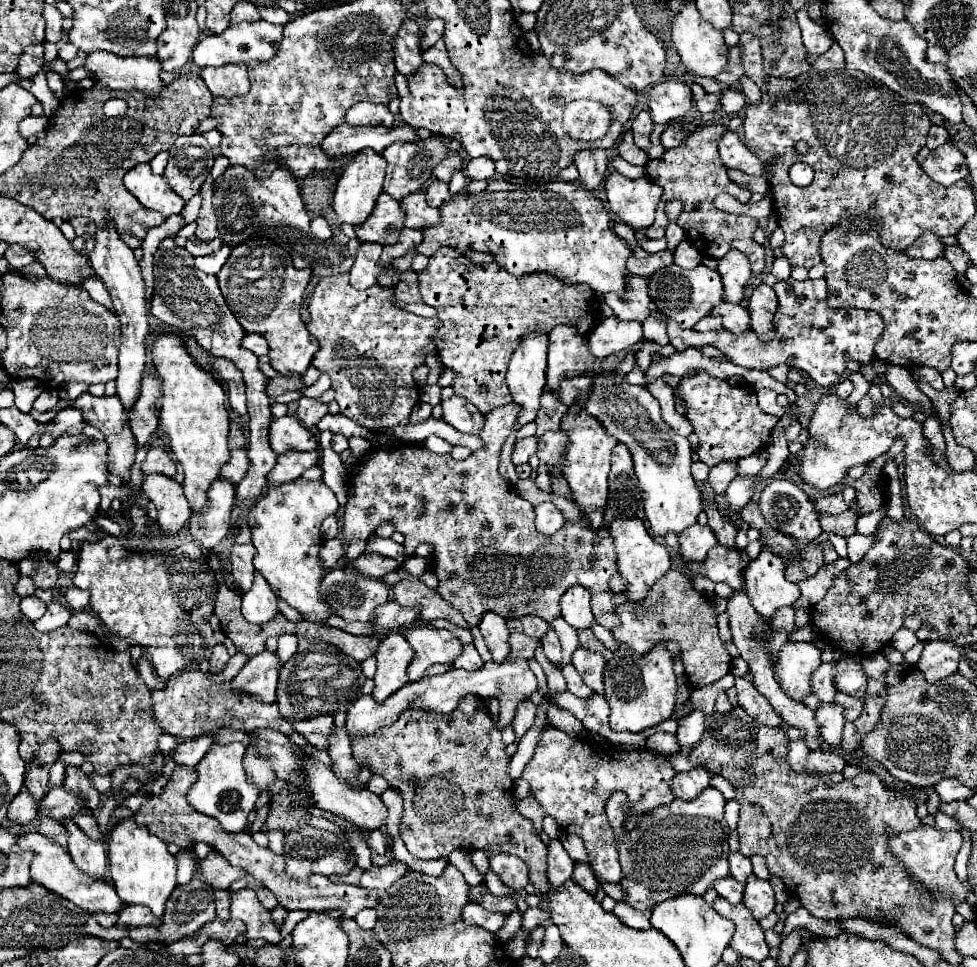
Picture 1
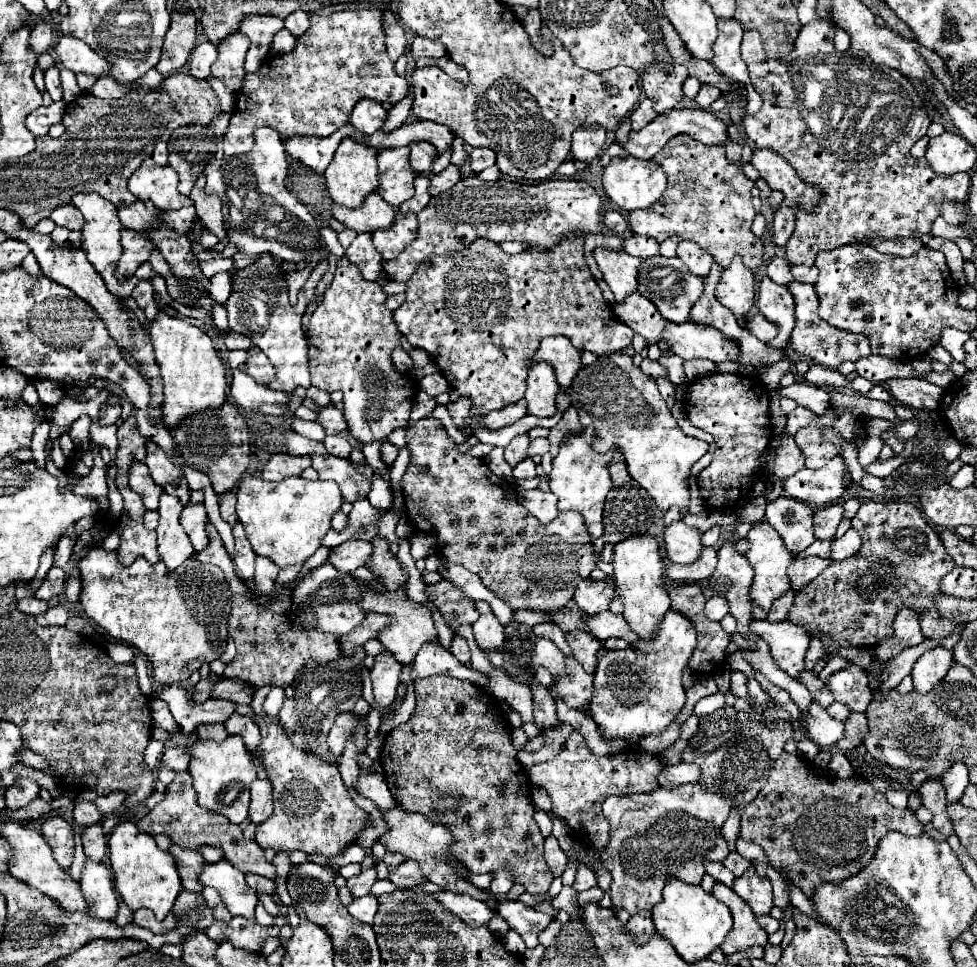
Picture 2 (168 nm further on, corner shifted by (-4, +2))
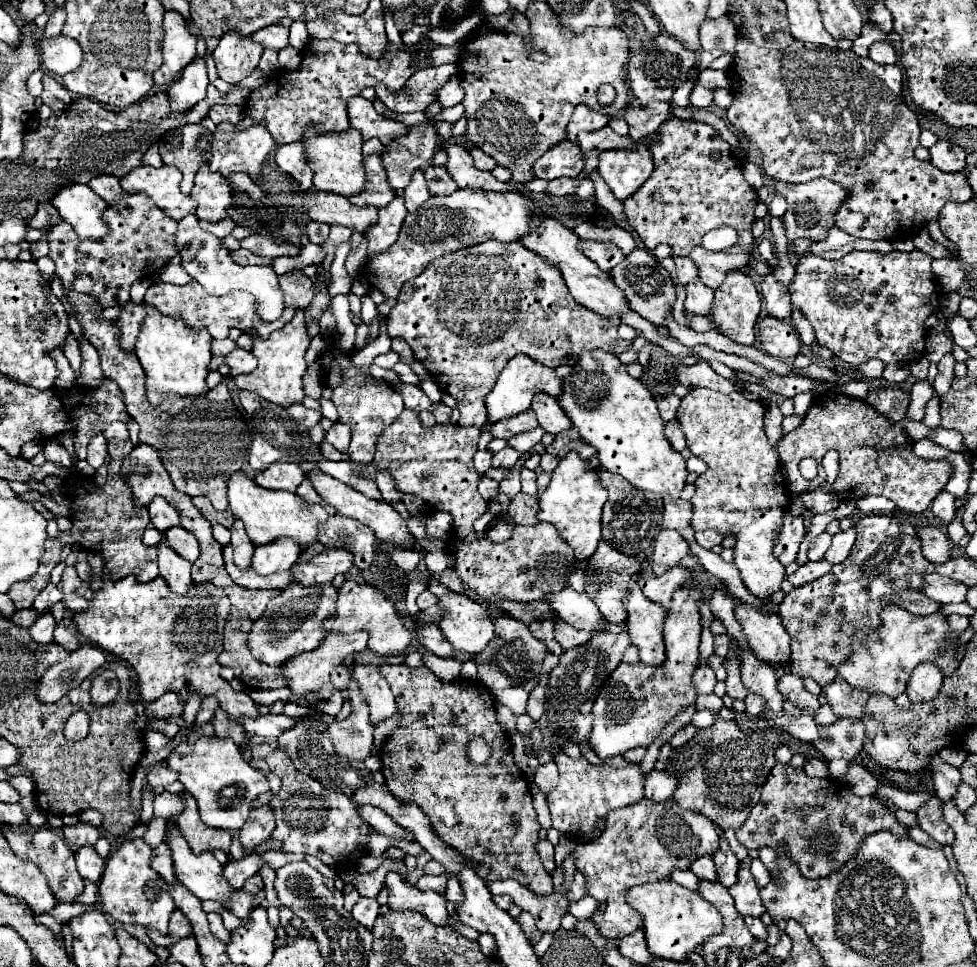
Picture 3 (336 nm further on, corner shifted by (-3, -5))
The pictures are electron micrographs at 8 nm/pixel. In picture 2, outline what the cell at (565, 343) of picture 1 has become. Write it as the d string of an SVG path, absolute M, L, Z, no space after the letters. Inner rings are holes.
M545 337L537 349L537 353L533 355L533 361L547 361L551 363L551 367L557 373L557 383L567 389L571 385L571 381L575 379L577 371L581 371L583 363L581 363L581 351L569 341L569 337Z

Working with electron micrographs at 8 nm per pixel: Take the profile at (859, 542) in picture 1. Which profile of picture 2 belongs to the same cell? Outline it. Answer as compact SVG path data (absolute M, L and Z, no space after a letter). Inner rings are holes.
M849 529L843 537L833 541L833 549L831 549L831 559L835 561L843 561L849 559L853 555L857 555L857 551L861 549L861 537L857 535L855 529Z

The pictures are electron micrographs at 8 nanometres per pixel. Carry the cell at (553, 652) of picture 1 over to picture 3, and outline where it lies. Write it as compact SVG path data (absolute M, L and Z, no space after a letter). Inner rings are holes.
M536 620L536 622L532 622L530 626L530 632L538 638L538 640L542 640L544 644L546 644L546 648L552 652L552 654L560 654L562 652L562 648L560 648L560 644L554 640L554 622L552 620Z

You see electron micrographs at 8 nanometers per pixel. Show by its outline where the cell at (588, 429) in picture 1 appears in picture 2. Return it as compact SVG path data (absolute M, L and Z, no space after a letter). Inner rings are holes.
M587 427L581 433L569 433L561 439L561 451L559 455L553 459L553 471L551 471L551 493L557 495L559 503L557 507L561 511L579 511L585 517L589 535L593 539L599 539L603 535L603 523L601 523L601 513L603 513L603 503L605 503L605 495L611 489L611 475L609 475L609 459L613 455L613 451L607 453L597 453L593 451L593 439L597 439L597 435L593 435L593 429Z

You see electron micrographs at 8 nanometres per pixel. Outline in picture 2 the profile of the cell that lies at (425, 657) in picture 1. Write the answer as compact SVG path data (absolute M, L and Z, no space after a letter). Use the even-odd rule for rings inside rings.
M397 589L397 591L369 591L365 593L365 597L359 601L361 607L365 607L365 611L375 611L375 613L389 613L393 617L391 625L387 629L383 629L379 633L379 641L383 643L383 647L387 651L391 651L395 655L397 661L401 661L403 665L409 665L417 651L423 647L423 645L429 645L429 643L439 643L439 635L437 635L437 629L435 629L435 623L433 623L433 617L431 617L431 611L429 607L421 605L421 603L415 603L407 597L407 593L403 589Z

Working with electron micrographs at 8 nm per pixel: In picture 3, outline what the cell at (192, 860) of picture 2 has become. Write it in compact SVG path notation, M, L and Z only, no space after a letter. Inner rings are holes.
M162 842L158 848L152 850L152 868L170 884L176 882L174 876L174 864L172 864L172 856L170 856L170 848L166 842Z

